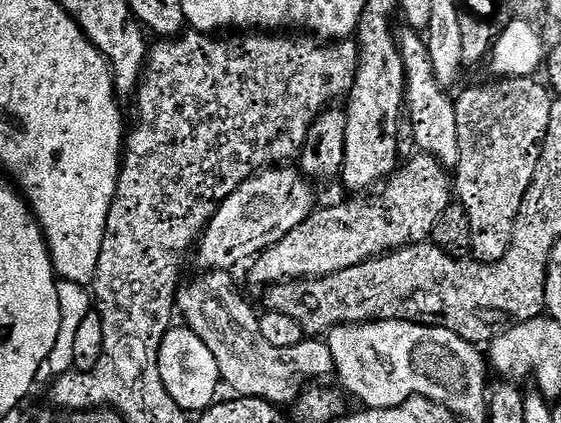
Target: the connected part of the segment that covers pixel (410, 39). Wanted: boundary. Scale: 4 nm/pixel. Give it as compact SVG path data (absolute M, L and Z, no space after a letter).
M411 29L401 30L398 35L400 57L404 62L404 102L406 119L412 122L412 135L421 152L433 155L445 169L458 165L458 125L456 124L456 105L453 96L434 77L430 65L427 42L421 32Z

